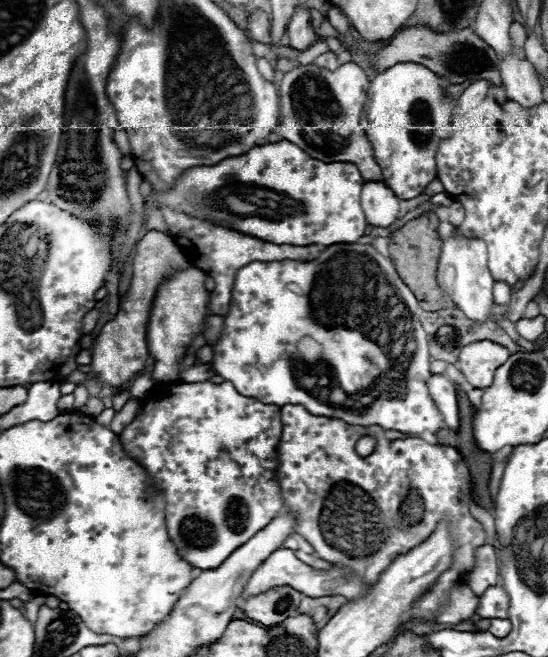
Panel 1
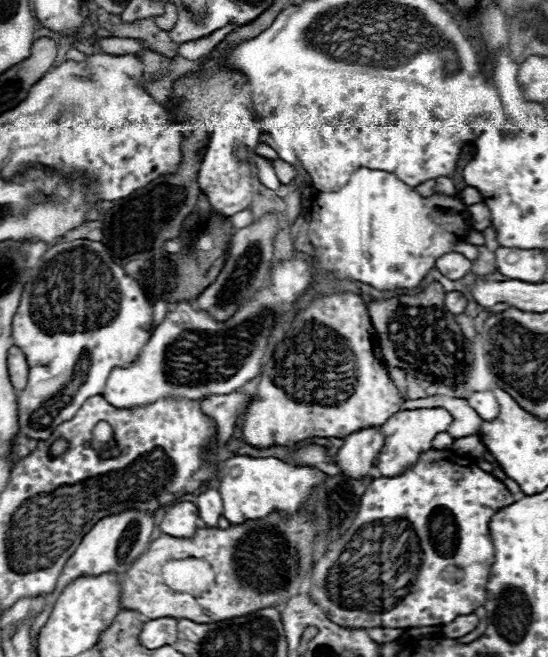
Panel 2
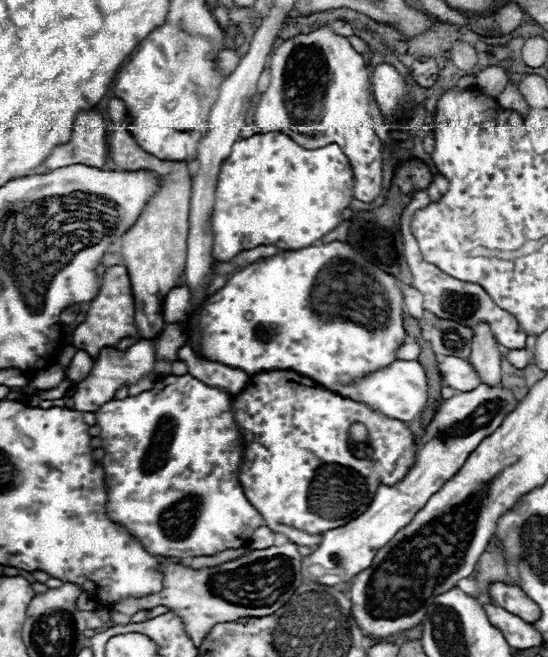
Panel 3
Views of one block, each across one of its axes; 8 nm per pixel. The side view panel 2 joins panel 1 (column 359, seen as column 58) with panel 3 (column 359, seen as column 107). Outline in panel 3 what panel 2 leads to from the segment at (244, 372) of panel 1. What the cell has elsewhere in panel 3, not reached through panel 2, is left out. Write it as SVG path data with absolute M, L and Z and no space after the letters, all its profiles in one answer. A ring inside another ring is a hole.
M330 242L330 244L322 244L322 246L308 246L308 248L300 248L300 250L286 250L280 252L276 256L270 258L260 258L256 262L252 262L250 266L238 270L216 294L212 294L206 300L204 306L204 330L206 330L206 360L210 362L220 362L224 366L230 368L240 368L244 370L248 376L260 374L260 372L268 372L268 370L294 370L310 380L314 380L316 384L324 386L324 388L332 388L334 384L354 384L360 378L374 374L376 370L382 370L386 366L390 366L394 360L398 360L396 352L398 348L406 342L406 330L404 330L404 296L402 296L402 288L400 282L380 270L376 264L368 262L358 248L350 246L348 242Z

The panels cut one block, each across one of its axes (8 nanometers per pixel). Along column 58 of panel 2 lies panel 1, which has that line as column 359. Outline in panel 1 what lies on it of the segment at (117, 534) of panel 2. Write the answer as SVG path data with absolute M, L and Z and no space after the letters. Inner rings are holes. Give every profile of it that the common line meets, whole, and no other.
M278 548L276 552L272 552L272 556L268 556L268 560L264 560L264 562L256 568L256 572L250 576L248 584L244 586L242 598L250 596L250 594L266 592L268 588L274 588L274 586L292 586L292 588L296 588L298 592L302 592L302 594L306 594L306 596L312 596L312 598L318 598L318 596L336 596L336 594L340 594L340 596L344 596L346 600L352 600L352 598L360 596L362 590L364 590L364 584L362 584L362 580L360 580L356 574L352 574L352 572L340 568L340 566L334 566L334 564L330 566L330 570L316 570L316 568L304 564L302 560L298 560L298 558L294 556L294 552L288 550L288 548Z

